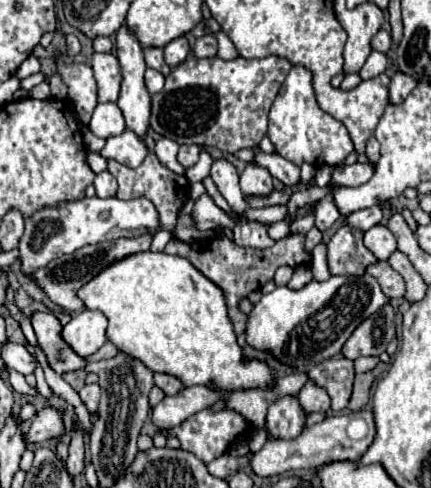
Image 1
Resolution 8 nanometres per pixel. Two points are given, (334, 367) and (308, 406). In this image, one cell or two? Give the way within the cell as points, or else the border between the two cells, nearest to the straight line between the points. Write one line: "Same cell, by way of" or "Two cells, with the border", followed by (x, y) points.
Two cells, with the border (308, 381), (312, 381), (312, 383), (318, 384), (321, 388), (324, 388), (324, 391), (328, 392), (328, 395), (331, 397), (332, 402), (331, 409)

